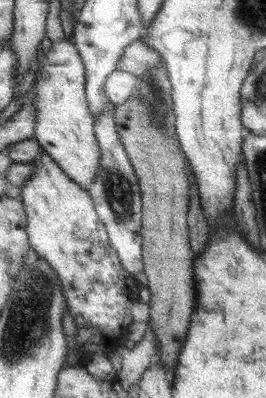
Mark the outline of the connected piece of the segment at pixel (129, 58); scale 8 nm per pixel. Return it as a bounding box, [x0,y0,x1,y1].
[116,38,161,78]

